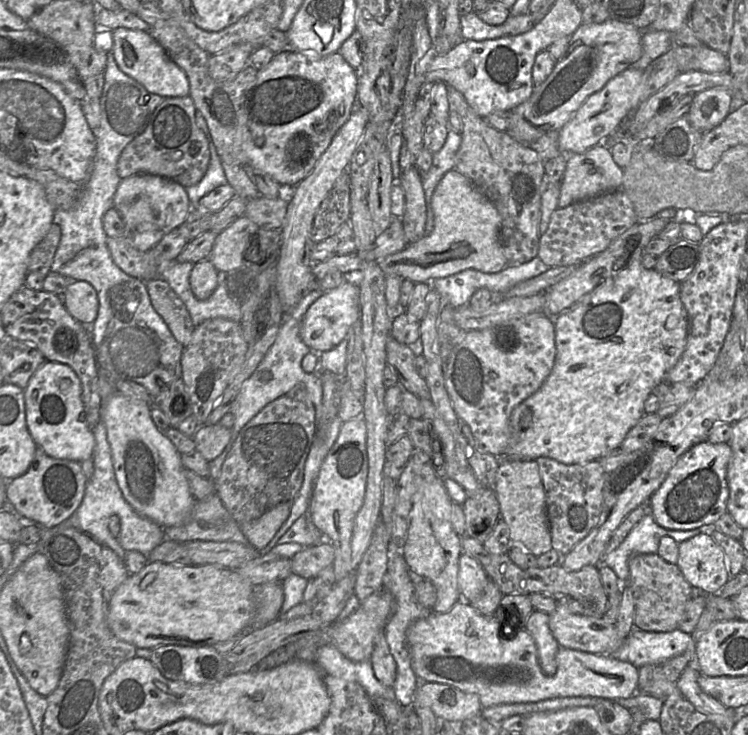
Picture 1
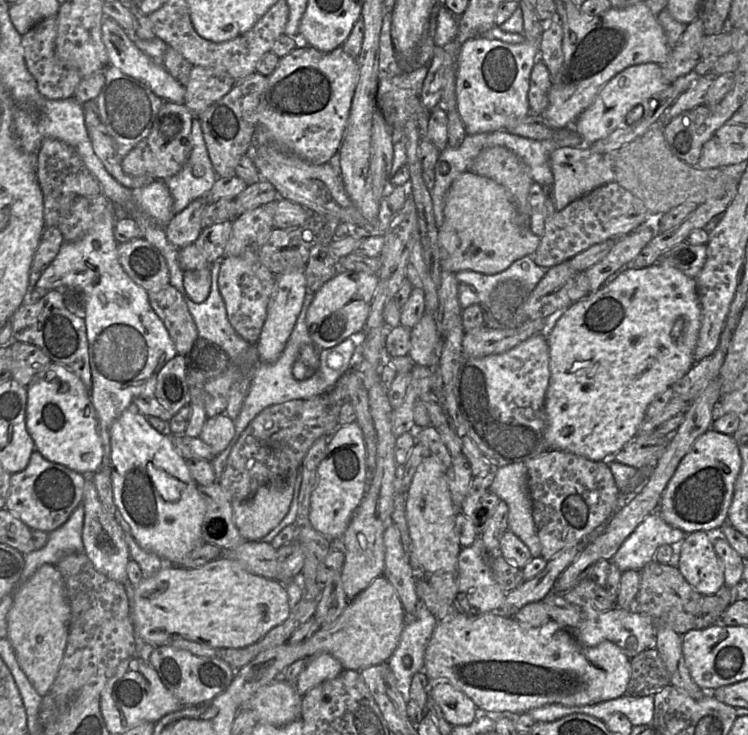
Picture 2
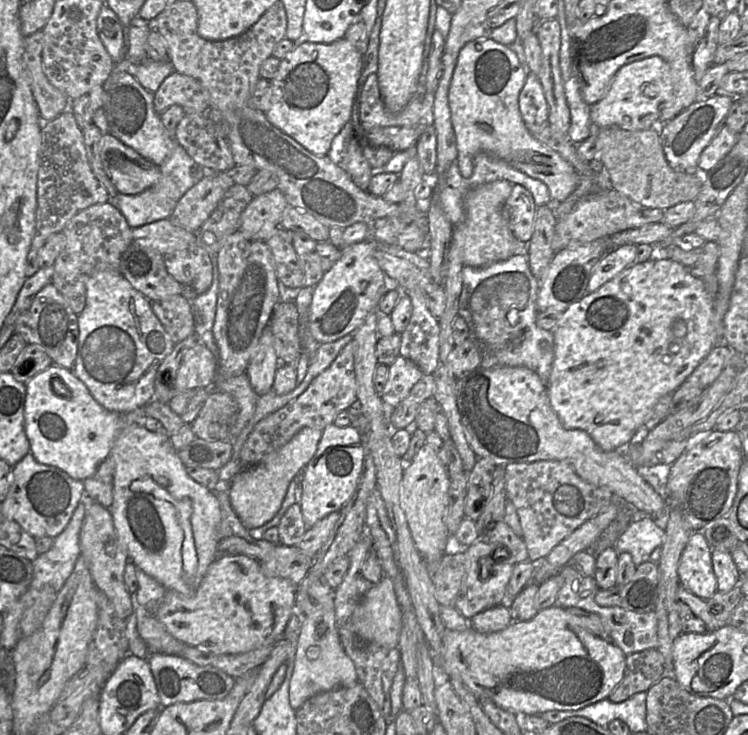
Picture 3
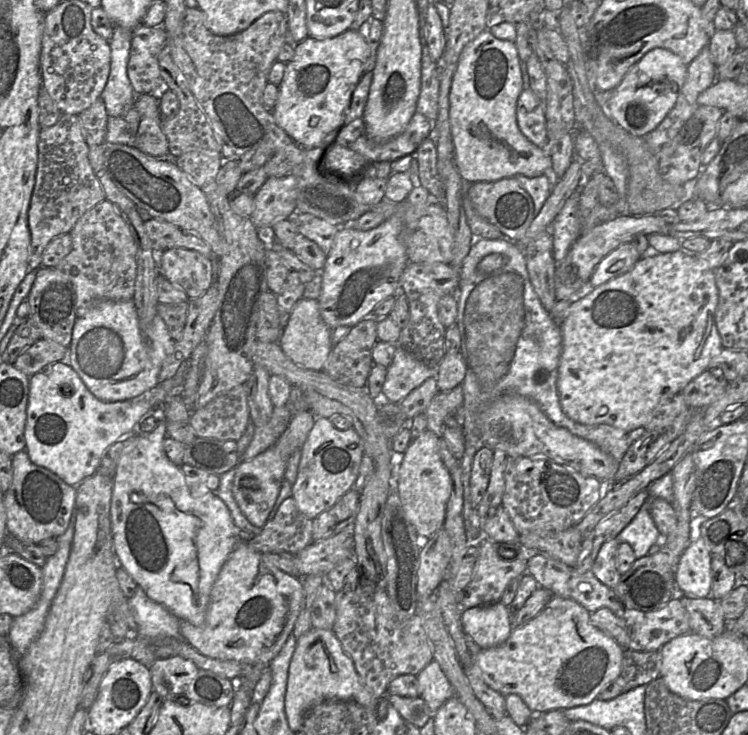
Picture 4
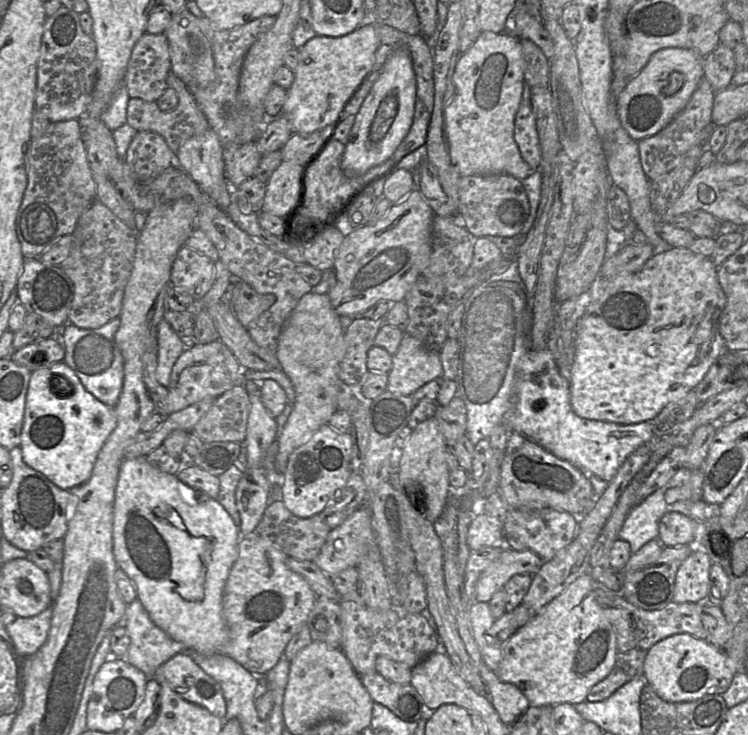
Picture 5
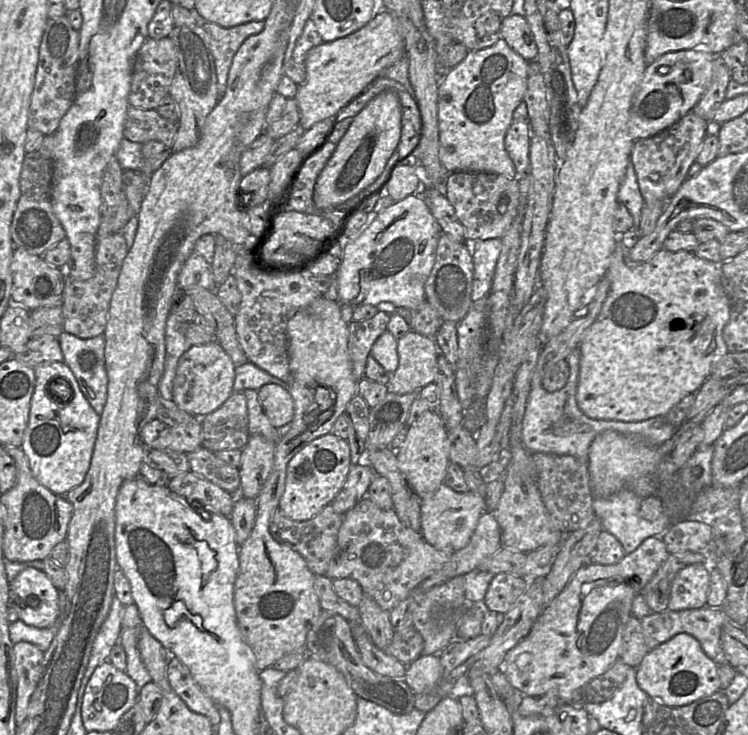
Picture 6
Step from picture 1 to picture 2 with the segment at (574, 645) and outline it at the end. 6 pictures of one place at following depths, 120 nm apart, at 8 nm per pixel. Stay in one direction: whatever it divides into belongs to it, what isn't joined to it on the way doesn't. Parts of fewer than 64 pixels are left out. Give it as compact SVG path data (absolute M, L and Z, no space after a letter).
M573 589L564 593L563 596L568 603L577 605L583 610L583 621L576 629L572 630L576 639L582 644L597 646L603 641L610 641L618 646L629 659L646 649L655 648L656 627L650 617L619 607L614 607L605 612L598 611Z

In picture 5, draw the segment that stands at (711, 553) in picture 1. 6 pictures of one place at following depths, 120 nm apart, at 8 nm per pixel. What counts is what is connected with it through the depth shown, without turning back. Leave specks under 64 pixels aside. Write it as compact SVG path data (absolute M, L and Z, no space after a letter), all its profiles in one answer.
M695 548L679 566L674 583L674 603L703 603L710 588L712 561L706 551Z

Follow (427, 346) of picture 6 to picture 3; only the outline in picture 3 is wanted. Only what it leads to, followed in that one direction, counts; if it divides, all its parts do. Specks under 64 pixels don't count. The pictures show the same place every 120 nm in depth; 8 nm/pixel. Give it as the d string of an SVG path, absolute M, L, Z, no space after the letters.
M399 355L389 366L388 378L381 392L386 407L395 408L423 375L423 371L413 361Z

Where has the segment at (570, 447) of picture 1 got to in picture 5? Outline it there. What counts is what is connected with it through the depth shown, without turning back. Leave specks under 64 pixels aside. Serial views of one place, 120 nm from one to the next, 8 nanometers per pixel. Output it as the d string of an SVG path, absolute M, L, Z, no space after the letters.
M672 247L670 250L654 253L639 270L620 274L606 280L602 294L593 300L577 322L574 330L574 361L571 367L570 403L576 415L581 418L613 422L618 424L637 424L655 418L670 402L677 401L703 379L716 359L728 349L719 332L719 318L727 299L718 280L718 267L708 257L697 255L688 248Z

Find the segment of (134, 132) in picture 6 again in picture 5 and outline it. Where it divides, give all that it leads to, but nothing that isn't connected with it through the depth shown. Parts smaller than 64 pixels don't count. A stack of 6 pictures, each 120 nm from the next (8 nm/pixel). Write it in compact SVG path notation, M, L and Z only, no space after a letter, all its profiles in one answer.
M170 70L167 77L167 85L175 90L178 96L178 106L171 112L162 111L156 102L147 102L140 98L130 98L127 107L127 123L137 132L149 131L161 135L169 148L175 154L180 146L188 139L203 134L210 127L209 122L199 108L193 94Z

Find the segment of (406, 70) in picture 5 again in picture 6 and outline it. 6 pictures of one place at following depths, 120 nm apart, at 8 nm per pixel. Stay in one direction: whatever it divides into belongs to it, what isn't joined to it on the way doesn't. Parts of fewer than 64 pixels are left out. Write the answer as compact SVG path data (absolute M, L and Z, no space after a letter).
M384 91L372 99L354 117L346 134L317 178L313 201L324 210L346 202L371 185L382 173L396 151L401 137L402 105L393 91Z

